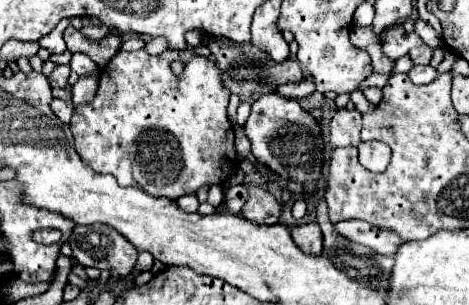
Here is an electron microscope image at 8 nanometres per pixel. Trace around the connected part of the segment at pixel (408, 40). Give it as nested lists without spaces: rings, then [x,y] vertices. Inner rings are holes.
[[[393,25],[385,31],[381,45],[383,45],[383,53],[389,59],[399,59],[399,57],[407,55],[411,47],[423,45],[423,41],[415,33],[407,33],[403,29],[403,25]]]

